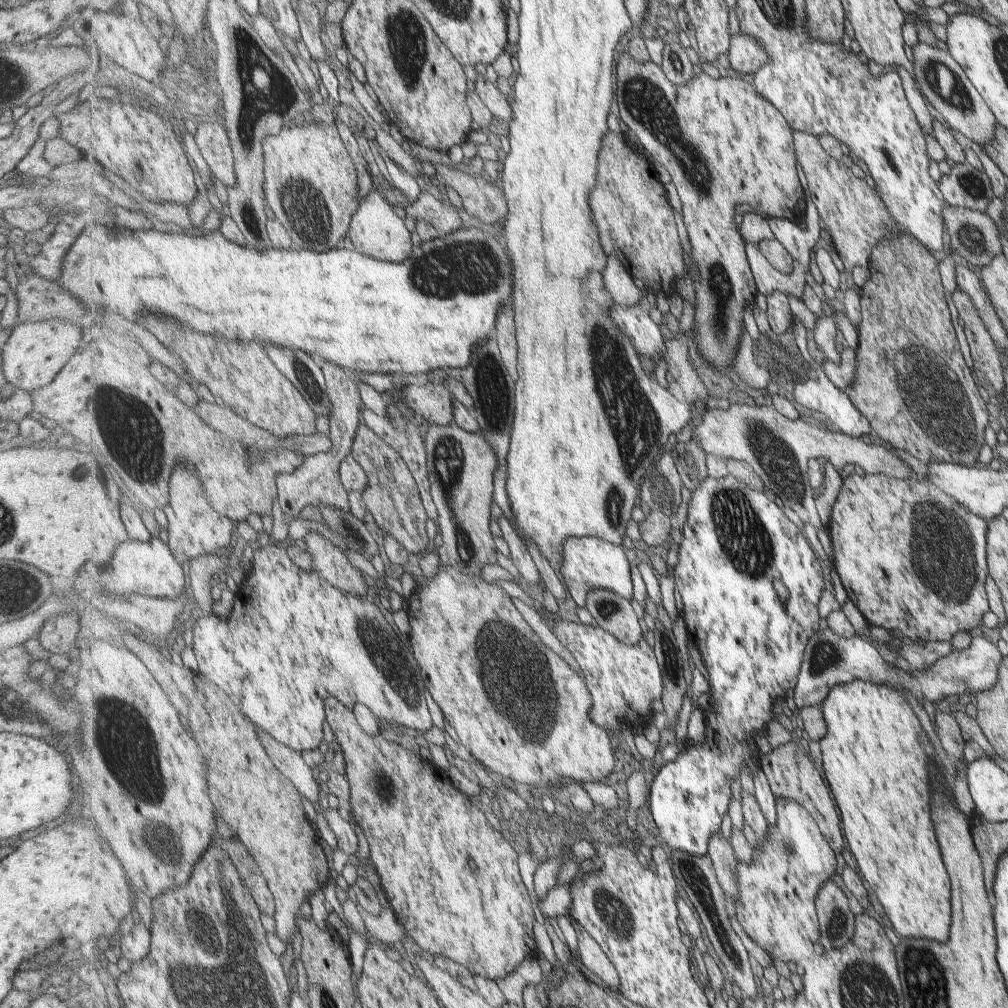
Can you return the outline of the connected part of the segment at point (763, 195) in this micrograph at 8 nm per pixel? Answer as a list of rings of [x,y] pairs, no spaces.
[[[629,51],[619,56],[619,92],[617,92],[621,120],[635,132],[643,148],[673,176],[679,188],[683,206],[682,216],[692,248],[692,258],[697,266],[699,279],[694,292],[698,300],[695,314],[695,342],[702,358],[713,364],[719,376],[717,382],[727,384],[724,372],[733,367],[735,354],[745,330],[745,308],[754,305],[756,292],[746,242],[737,229],[735,216],[737,204],[747,203],[751,211],[763,218],[776,217],[802,225],[805,202],[795,172],[794,142],[791,130],[779,110],[771,105],[749,80],[745,78],[712,78],[705,72],[693,76],[683,86],[675,86],[667,80],[661,66],[653,61],[637,61]]]

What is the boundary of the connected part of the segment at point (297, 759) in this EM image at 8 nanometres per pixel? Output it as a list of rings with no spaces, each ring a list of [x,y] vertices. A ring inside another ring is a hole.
[[[258,728],[259,736],[262,737],[263,745],[266,752],[270,754],[271,760],[279,771],[289,778],[296,788],[299,788],[299,793],[309,800],[311,803],[319,800],[319,786],[311,766],[307,765],[301,753],[281,744],[275,740],[269,732]]]

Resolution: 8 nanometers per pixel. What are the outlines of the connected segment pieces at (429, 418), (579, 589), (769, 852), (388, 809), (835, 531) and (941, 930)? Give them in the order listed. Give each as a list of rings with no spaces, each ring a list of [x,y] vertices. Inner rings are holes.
[[[427,382],[422,386],[407,385],[402,391],[405,403],[411,406],[421,422],[441,426],[454,423],[455,399],[451,392],[444,388],[442,382],[440,385],[434,382]]]
[[[597,536],[577,537],[566,543],[563,558],[560,573],[577,606],[586,607],[588,596],[595,590],[615,592],[626,600],[634,601],[632,565],[621,545]]]
[[[777,798],[775,802],[776,820],[773,826],[768,826],[765,838],[760,842],[760,850],[765,852],[765,866],[750,866],[740,862],[737,868],[737,884],[739,896],[734,902],[736,918],[742,930],[748,937],[762,948],[770,958],[787,962],[787,958],[799,962],[812,959],[813,944],[819,940],[819,926],[813,900],[819,886],[829,881],[835,873],[835,856],[833,849],[827,846],[825,838],[817,828],[817,824],[807,812],[794,801]]]
[[[331,696],[331,699],[327,700],[326,712],[327,721],[335,732],[336,740],[340,744],[346,760],[346,771],[352,793],[352,798],[350,799],[352,816],[355,816],[355,822],[363,828],[365,837],[369,840],[370,852],[376,872],[379,874],[379,878],[381,878],[381,884],[387,894],[391,908],[394,910],[398,920],[403,922],[408,936],[423,950],[432,955],[442,955],[458,964],[463,964],[463,966],[476,975],[496,980],[497,978],[501,979],[509,976],[509,974],[513,974],[528,958],[537,953],[535,932],[533,932],[537,920],[535,920],[533,900],[531,900],[531,896],[528,896],[527,886],[525,886],[525,882],[521,878],[521,872],[519,872],[519,854],[511,846],[512,842],[509,842],[509,838],[505,838],[505,834],[501,834],[501,828],[491,826],[487,816],[477,808],[476,804],[469,800],[469,797],[460,792],[459,788],[457,788],[457,784],[459,784],[457,780],[455,780],[455,784],[451,784],[449,776],[445,780],[445,774],[443,774],[444,771],[441,768],[437,768],[437,766],[433,768],[432,763],[421,758],[419,754],[415,754],[413,750],[409,750],[409,748],[405,748],[405,746],[401,746],[397,742],[389,742],[379,733],[367,734],[359,726],[357,716],[353,714],[351,708],[336,700],[335,696]],[[393,820],[395,820],[399,830],[397,828],[395,830],[389,828],[389,822],[393,822]]]
[[[851,472],[842,479],[841,488],[831,506],[830,521],[827,527],[833,549],[833,568],[847,598],[855,605],[868,625],[882,627],[884,630],[897,630],[909,642],[917,641],[918,638],[926,642],[933,642],[933,640],[945,642],[945,640],[950,640],[955,632],[969,633],[981,622],[981,616],[989,610],[987,608],[989,598],[986,597],[985,590],[986,577],[989,575],[986,553],[987,524],[981,517],[961,508],[957,504],[957,500],[951,502],[946,493],[935,488],[935,484],[931,484],[928,479],[918,478],[914,474],[909,474],[906,480],[883,474],[865,473],[863,475],[858,476],[855,472]]]
[[[853,680],[846,684],[837,684],[827,692],[827,697],[819,707],[825,720],[826,732],[818,741],[821,752],[821,761],[823,764],[823,774],[825,782],[833,795],[833,800],[839,810],[841,818],[840,827],[842,836],[845,837],[845,844],[849,847],[853,858],[861,873],[861,880],[867,882],[867,888],[873,891],[875,898],[879,901],[887,920],[891,924],[893,932],[899,938],[935,940],[937,943],[943,943],[947,940],[947,928],[949,928],[949,878],[945,874],[945,868],[941,864],[937,840],[933,834],[933,824],[929,818],[929,776],[927,776],[927,764],[929,764],[929,752],[933,748],[929,746],[929,740],[925,738],[923,728],[919,726],[913,710],[909,704],[899,696],[899,691],[885,686],[885,684],[873,684],[873,682],[863,682]]]

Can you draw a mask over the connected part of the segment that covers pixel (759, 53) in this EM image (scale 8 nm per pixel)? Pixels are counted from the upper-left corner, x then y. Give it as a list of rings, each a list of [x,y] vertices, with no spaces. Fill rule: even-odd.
[[[741,29],[740,32],[731,36],[728,60],[735,71],[751,75],[759,66],[767,62],[767,54],[757,40],[747,36]]]

